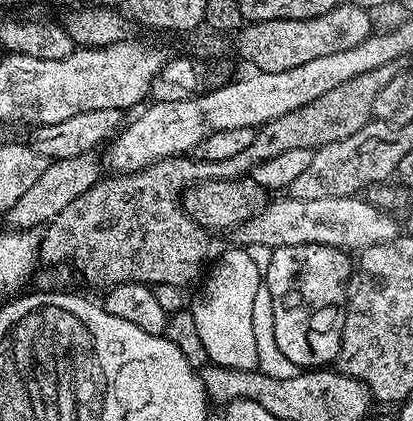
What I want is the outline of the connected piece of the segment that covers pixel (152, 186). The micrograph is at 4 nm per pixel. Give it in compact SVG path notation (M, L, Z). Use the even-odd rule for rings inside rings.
M393 64L376 67L374 71L364 71L364 75L356 75L354 79L340 83L340 87L332 87L332 91L320 95L320 99L312 99L312 103L304 103L304 107L288 111L288 115L280 115L280 119L272 119L267 125L261 126L255 132L252 143L248 143L240 155L232 155L232 159L204 161L192 155L183 155L152 163L139 173L103 176L92 187L88 187L84 195L68 203L68 207L64 207L64 211L60 211L60 215L56 215L56 219L45 226L42 245L38 248L38 261L46 265L74 265L75 271L99 291L113 289L115 285L124 283L140 283L151 287L172 283L189 287L198 276L197 281L203 276L207 264L206 252L210 245L206 242L207 230L183 211L180 204L182 194L191 185L204 181L233 181L236 177L245 177L257 165L268 159L276 159L276 155L283 151L315 150L322 145L348 139L348 135L356 135L356 131L360 131L360 127L364 127L371 116L370 108L376 95L380 95L380 87L384 87L384 83L388 83L395 72Z

